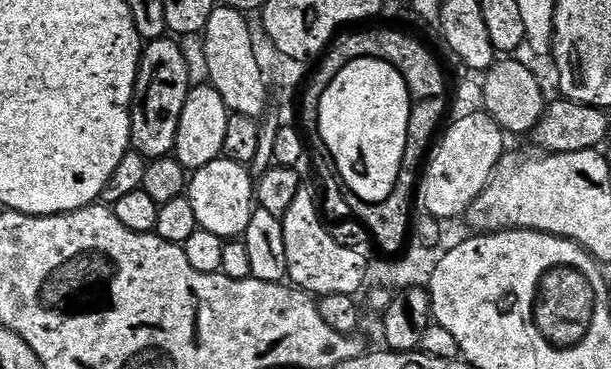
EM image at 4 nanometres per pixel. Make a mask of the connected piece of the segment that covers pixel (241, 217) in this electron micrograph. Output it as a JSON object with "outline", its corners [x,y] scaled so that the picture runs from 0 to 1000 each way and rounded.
{"outline":[[[365,423],[316,461],[308,491],[308,531],[324,618],[347,626],[347,637],[360,637],[367,648],[394,645],[406,615],[406,593],[412,593],[419,564],[417,499],[417,482],[404,450]]]}

